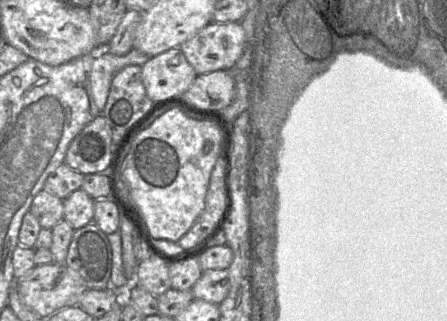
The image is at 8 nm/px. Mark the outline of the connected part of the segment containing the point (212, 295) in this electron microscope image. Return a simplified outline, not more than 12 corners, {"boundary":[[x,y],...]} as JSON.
{"boundary":[[228,270],[203,271],[194,299],[219,305],[228,295]]}

